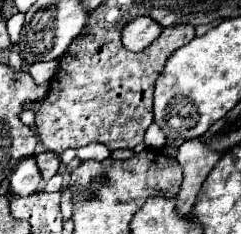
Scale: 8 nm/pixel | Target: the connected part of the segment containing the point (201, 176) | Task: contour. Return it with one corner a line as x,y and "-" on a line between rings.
189,139
179,147
177,161
183,169
183,185
177,193
177,211
189,213
199,197
201,185
225,151
211,151
201,139

